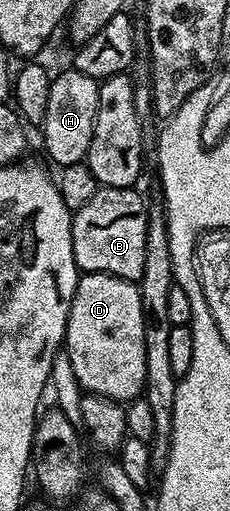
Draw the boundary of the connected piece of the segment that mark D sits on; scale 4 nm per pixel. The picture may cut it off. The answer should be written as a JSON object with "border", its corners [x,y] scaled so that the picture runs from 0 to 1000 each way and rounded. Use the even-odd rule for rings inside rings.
{"border":[[[365,534],[343,546],[291,628],[283,687],[335,744],[383,771],[435,771],[526,789],[583,787],[630,751],[630,626],[604,562],[487,536]]]}

